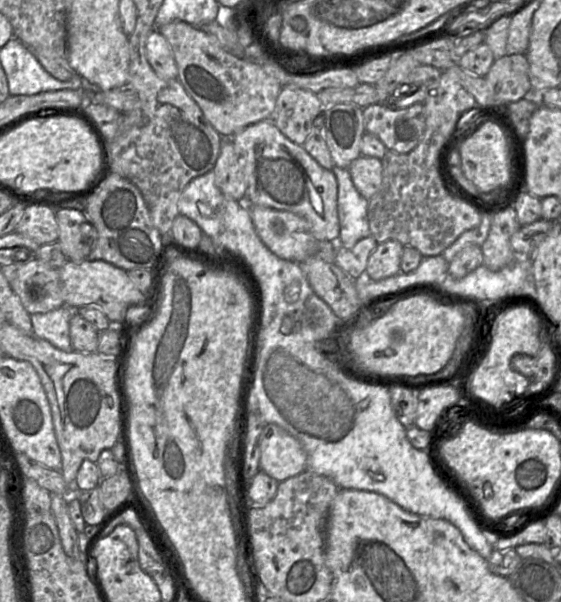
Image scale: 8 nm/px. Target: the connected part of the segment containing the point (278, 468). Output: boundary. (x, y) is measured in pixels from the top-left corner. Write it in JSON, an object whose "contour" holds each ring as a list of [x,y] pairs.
{"contour":[[[266,424],[260,435],[260,470],[284,481],[307,469],[307,456],[300,442],[282,427]]]}

